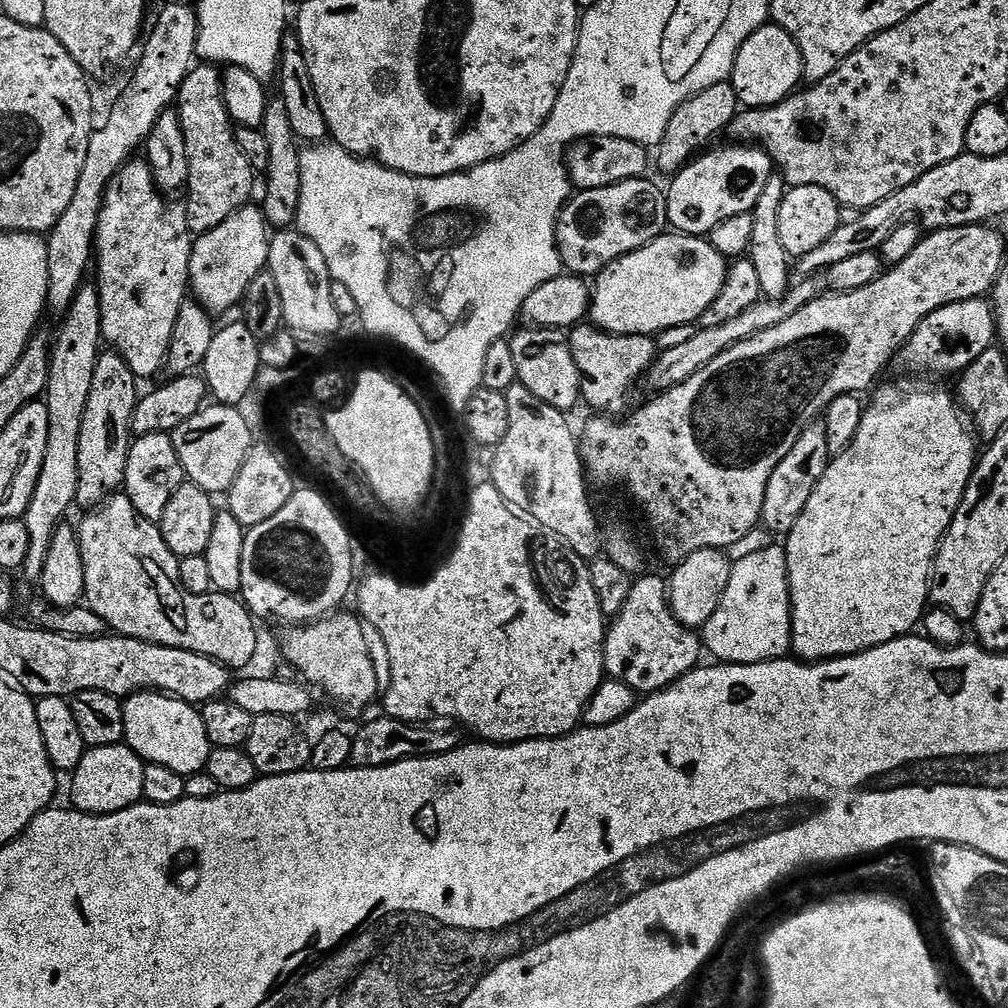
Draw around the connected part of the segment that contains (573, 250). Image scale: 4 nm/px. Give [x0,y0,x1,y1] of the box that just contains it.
[556,178,669,278]

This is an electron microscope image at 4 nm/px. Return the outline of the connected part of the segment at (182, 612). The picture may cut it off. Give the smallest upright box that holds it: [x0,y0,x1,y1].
[78,495,257,670]

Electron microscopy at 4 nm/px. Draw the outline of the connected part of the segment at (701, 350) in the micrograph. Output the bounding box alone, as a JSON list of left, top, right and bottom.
[650,278,818,390]

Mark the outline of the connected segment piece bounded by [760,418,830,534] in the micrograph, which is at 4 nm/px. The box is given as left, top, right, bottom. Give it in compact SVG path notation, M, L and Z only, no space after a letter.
M817 418L804 425L798 442L794 442L794 450L778 462L774 474L770 474L770 482L766 484L766 502L762 502L760 519L769 533L786 534L794 530L794 522L802 518L802 510L806 510L806 502L810 502L810 494L814 494L814 486L822 482L822 474L826 474L829 462L826 446L826 426L823 419Z

